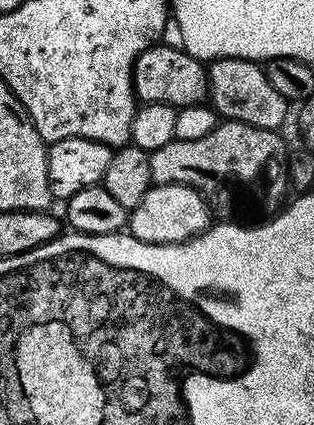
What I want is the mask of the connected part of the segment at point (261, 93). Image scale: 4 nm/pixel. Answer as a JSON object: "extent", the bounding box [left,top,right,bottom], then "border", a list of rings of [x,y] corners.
{"extent":[206,59,288,131],"border":[[[215,59],[206,73],[209,106],[223,120],[235,119],[260,129],[278,131],[286,119],[288,100],[268,81],[265,66],[253,59]]]}

